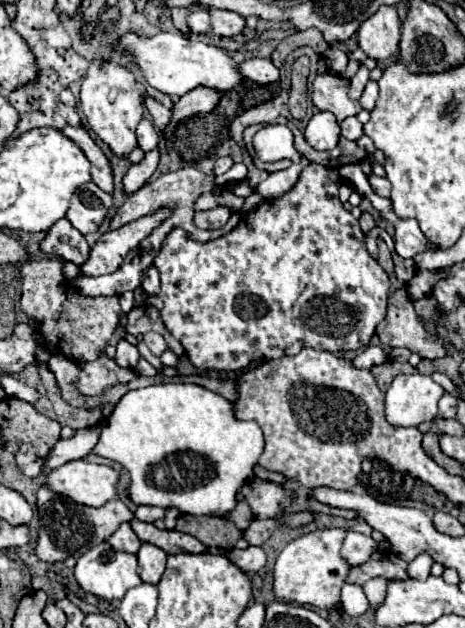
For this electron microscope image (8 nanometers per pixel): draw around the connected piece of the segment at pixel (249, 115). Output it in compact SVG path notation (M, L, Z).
M292 53L288 59L286 59L286 63L284 63L284 67L280 69L280 73L282 75L286 75L286 77L282 77L282 93L276 97L276 99L270 99L270 101L266 101L266 103L262 103L262 105L258 105L258 107L252 107L252 109L248 109L248 111L244 111L242 115L238 115L232 123L230 123L230 137L240 145L240 141L242 141L242 131L248 127L248 125L264 125L264 123L272 124L280 115L284 115L284 117L288 117L288 121L292 121L292 115L290 115L290 111L288 111L288 89L290 89L290 65L292 65L292 61L296 59L294 57L296 53Z

